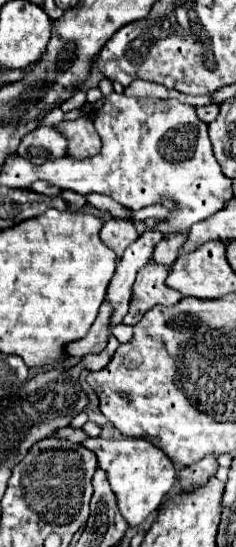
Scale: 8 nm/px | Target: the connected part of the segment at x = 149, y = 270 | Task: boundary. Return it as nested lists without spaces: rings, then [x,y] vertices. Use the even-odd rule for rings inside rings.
[[[149,261],[143,269],[139,269],[139,275],[133,285],[129,313],[127,317],[123,317],[123,323],[135,325],[143,317],[143,313],[153,305],[157,303],[173,305],[183,297],[179,291],[165,285],[167,275],[169,275],[169,269],[153,261]]]

